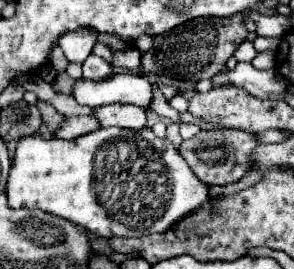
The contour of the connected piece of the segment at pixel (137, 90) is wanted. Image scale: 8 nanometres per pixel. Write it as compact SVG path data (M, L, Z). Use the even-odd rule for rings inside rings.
M122 73L122 75L110 75L108 79L102 81L78 79L74 83L72 97L80 105L90 105L90 107L121 103L138 105L148 110L153 98L153 86L145 77Z

